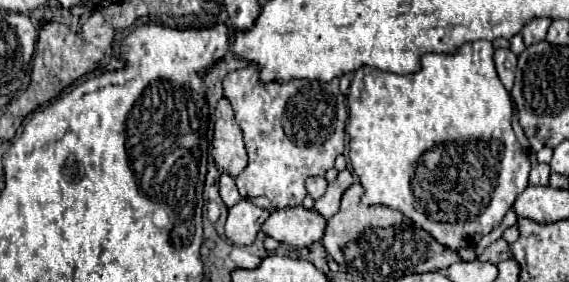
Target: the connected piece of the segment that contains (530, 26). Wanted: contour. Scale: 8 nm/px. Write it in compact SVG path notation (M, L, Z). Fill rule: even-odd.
M535 17L535 19L531 19L531 21L523 27L523 31L521 31L521 35L523 35L523 39L525 39L525 45L543 41L545 35L547 35L549 25L551 25L551 19L547 19L547 17Z

